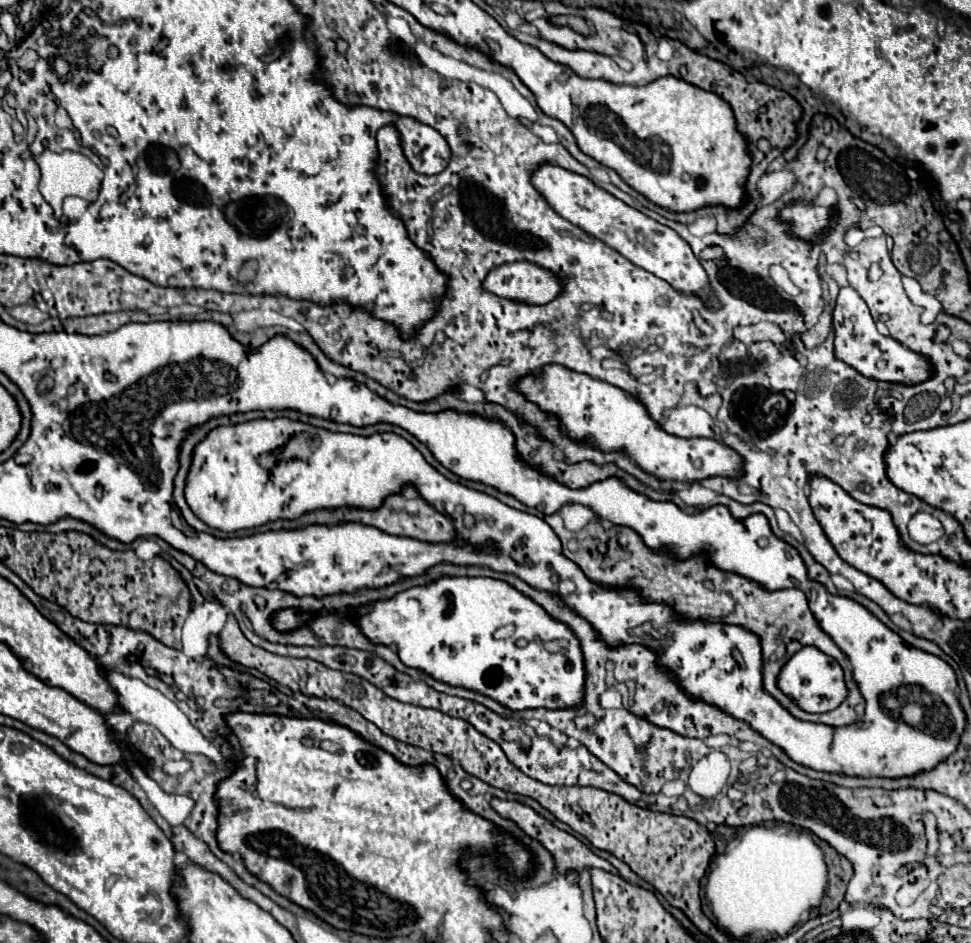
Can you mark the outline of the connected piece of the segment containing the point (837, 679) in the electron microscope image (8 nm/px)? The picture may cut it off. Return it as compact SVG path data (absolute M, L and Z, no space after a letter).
M806 646L806 648L798 650L788 660L788 664L782 668L782 672L778 676L778 686L788 696L794 696L796 704L806 712L820 712L820 714L830 712L830 710L838 708L848 696L848 688L846 688L844 672L842 672L840 664L834 658L822 654L814 646Z

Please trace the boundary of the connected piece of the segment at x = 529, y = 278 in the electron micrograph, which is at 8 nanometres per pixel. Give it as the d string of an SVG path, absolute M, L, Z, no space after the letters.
M522 260L494 268L486 276L484 288L506 300L544 306L562 294L564 284L552 270Z

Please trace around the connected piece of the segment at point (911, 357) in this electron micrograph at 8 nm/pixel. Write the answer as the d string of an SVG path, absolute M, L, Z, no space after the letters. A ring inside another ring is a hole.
M844 286L840 290L838 300L836 300L836 306L834 306L834 330L836 330L836 340L834 340L836 356L840 360L844 360L846 364L854 366L860 374L870 376L874 380L904 382L904 384L918 384L918 382L930 378L928 360L924 356L918 356L918 354L910 352L902 344L898 344L894 338L882 336L876 330L876 324L874 324L874 320L870 316L870 310L868 310L866 302L850 286ZM880 362L884 362L882 368L878 366Z

